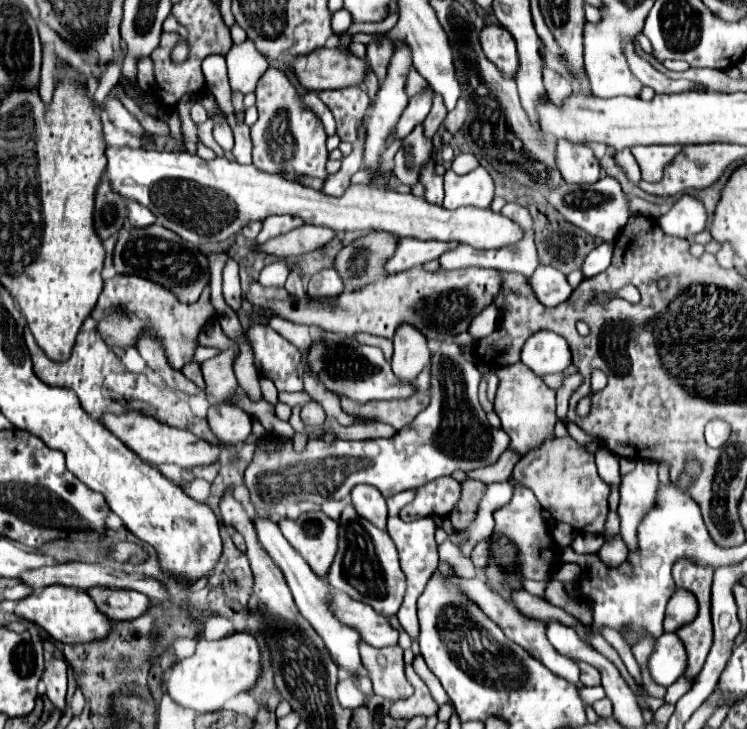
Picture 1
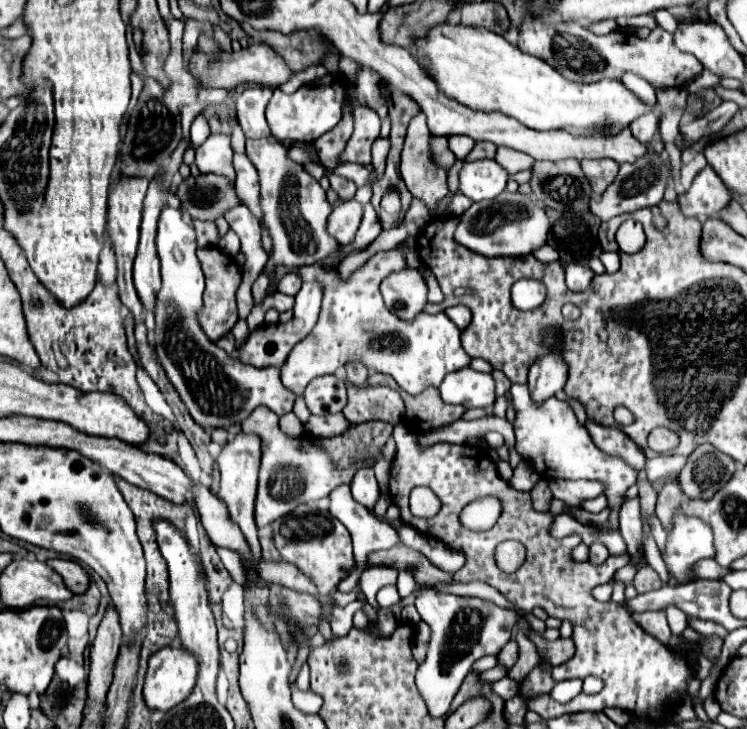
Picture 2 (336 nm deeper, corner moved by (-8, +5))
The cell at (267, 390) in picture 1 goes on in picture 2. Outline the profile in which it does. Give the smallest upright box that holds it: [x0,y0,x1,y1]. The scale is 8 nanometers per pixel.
[280,412,304,436]

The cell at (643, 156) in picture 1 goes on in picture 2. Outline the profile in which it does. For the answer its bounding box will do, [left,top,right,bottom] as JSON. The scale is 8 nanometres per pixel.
[630,114,660,142]

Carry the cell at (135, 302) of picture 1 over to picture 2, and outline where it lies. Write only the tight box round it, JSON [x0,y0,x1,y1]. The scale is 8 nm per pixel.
[196,246,242,342]

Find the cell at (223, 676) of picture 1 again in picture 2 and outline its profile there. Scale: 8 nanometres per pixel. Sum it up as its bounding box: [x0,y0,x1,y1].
[144,646,200,712]

